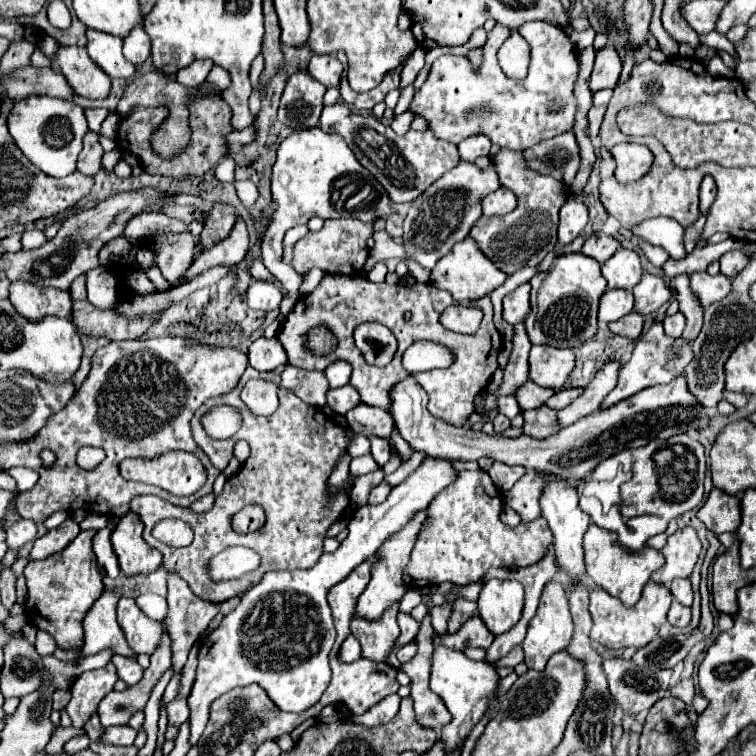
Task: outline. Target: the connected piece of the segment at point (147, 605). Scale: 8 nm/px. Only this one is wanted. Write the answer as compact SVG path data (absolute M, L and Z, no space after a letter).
M144 593L144 595L138 595L136 599L136 605L154 621L162 621L166 617L166 611L168 611L168 605L166 605L166 599L160 597L160 595L154 595L154 593Z

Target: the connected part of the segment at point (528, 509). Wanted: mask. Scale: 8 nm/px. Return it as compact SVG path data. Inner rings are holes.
M528 469L524 473L524 477L520 481L516 481L516 485L504 493L504 503L508 507L512 507L524 523L534 521L540 517L540 495L544 491L548 481L544 481L536 471Z

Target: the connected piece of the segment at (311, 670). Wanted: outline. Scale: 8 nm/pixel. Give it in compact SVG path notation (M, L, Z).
M428 457L404 483L392 489L384 503L364 505L354 513L350 521L350 535L334 553L322 553L318 563L310 569L264 573L262 581L242 597L240 605L222 619L220 627L214 629L200 647L196 681L188 697L192 745L196 745L208 723L210 705L220 695L236 687L252 683L262 685L282 711L302 713L318 703L330 683L332 673L328 655L336 639L336 629L326 601L328 589L340 583L354 567L370 559L378 547L394 531L402 529L416 511L428 507L430 501L456 479L456 475L458 473L452 469L450 461Z

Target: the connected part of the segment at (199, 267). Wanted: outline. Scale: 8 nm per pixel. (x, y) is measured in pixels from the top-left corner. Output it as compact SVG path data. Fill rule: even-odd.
M236 221L232 233L224 241L200 251L200 255L188 269L186 277L190 281L198 273L214 265L238 265L246 257L246 253L248 253L248 229L244 221Z

